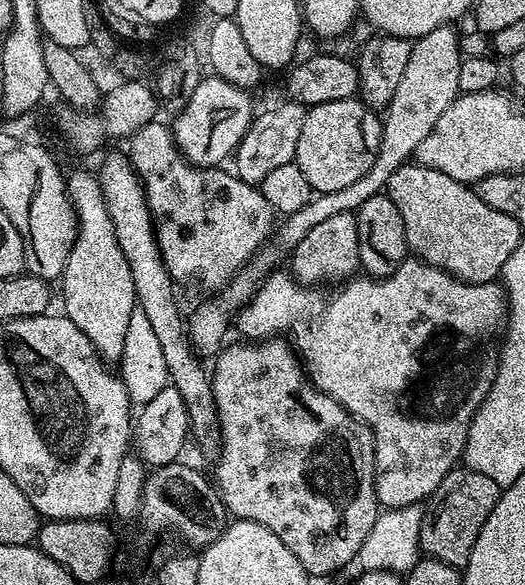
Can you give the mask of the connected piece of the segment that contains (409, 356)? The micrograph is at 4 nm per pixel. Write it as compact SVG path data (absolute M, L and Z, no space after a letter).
M407 258L401 266L391 274L381 278L350 278L341 285L342 288L330 301L321 296L319 289L298 283L293 275L286 270L275 270L267 276L266 281L259 286L258 293L237 313L236 328L243 332L246 338L262 338L274 334L278 328L290 331L289 339L292 347L304 361L306 375L311 384L324 394L328 394L336 402L340 402L358 420L362 421L374 434L374 489L379 505L383 509L399 508L405 504L421 505L444 482L444 478L452 469L459 467L466 451L466 439L472 418L476 410L484 402L488 390L498 373L498 357L500 341L508 319L508 301L506 289L501 283L471 284L469 280L459 280L451 276L443 268L437 268L426 263L421 258Z

